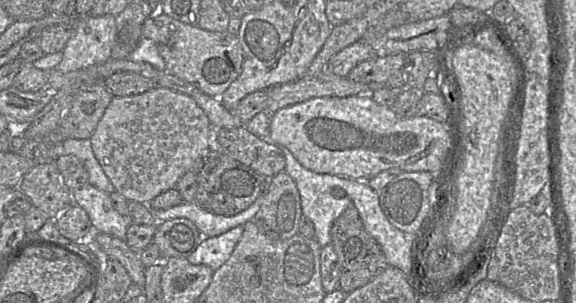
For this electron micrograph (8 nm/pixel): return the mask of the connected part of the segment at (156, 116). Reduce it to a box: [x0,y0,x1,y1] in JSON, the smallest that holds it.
[90,86,210,204]

